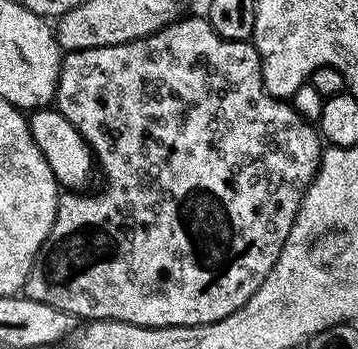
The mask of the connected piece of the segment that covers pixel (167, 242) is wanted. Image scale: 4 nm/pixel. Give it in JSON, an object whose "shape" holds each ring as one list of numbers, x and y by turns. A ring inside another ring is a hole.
{"shape":[[189,16,174,20,140,40,69,52,62,57,54,107,69,118,69,122,83,135,84,142,91,147,98,171,101,176,103,172,103,180,107,183,103,192,111,196,111,200,99,192,83,190,67,190,60,195,55,221,45,238,43,251,38,252,31,266,31,277,25,285,27,298,67,311,83,322,116,320,154,328,201,326,221,322,221,318,229,318,229,314,241,310,241,306,257,294,261,282,269,278,269,270,273,270,285,246,285,238,289,238,289,230,297,218,303,195,317,174,325,144,312,121,303,119,286,99,269,94,263,81,259,51,254,43,221,38,206,18,199,17,198,20,195,16]]}

